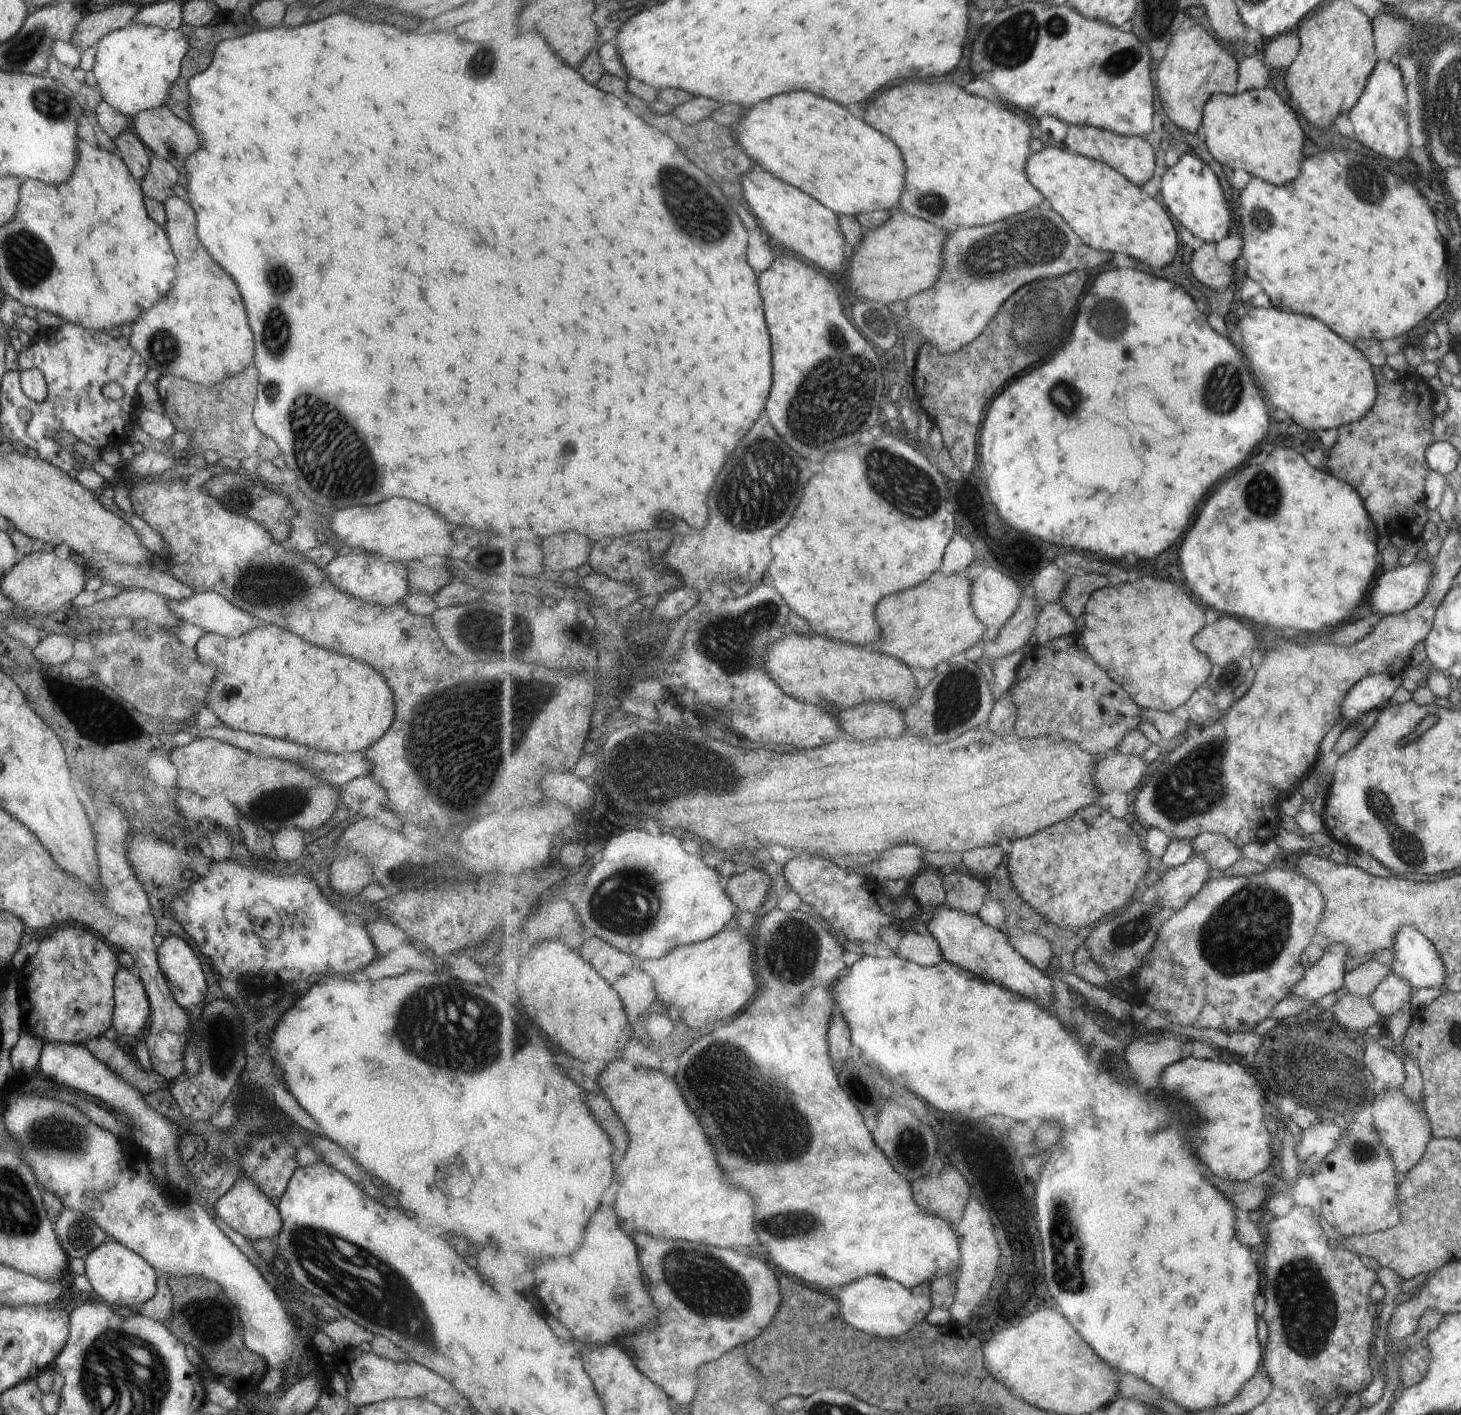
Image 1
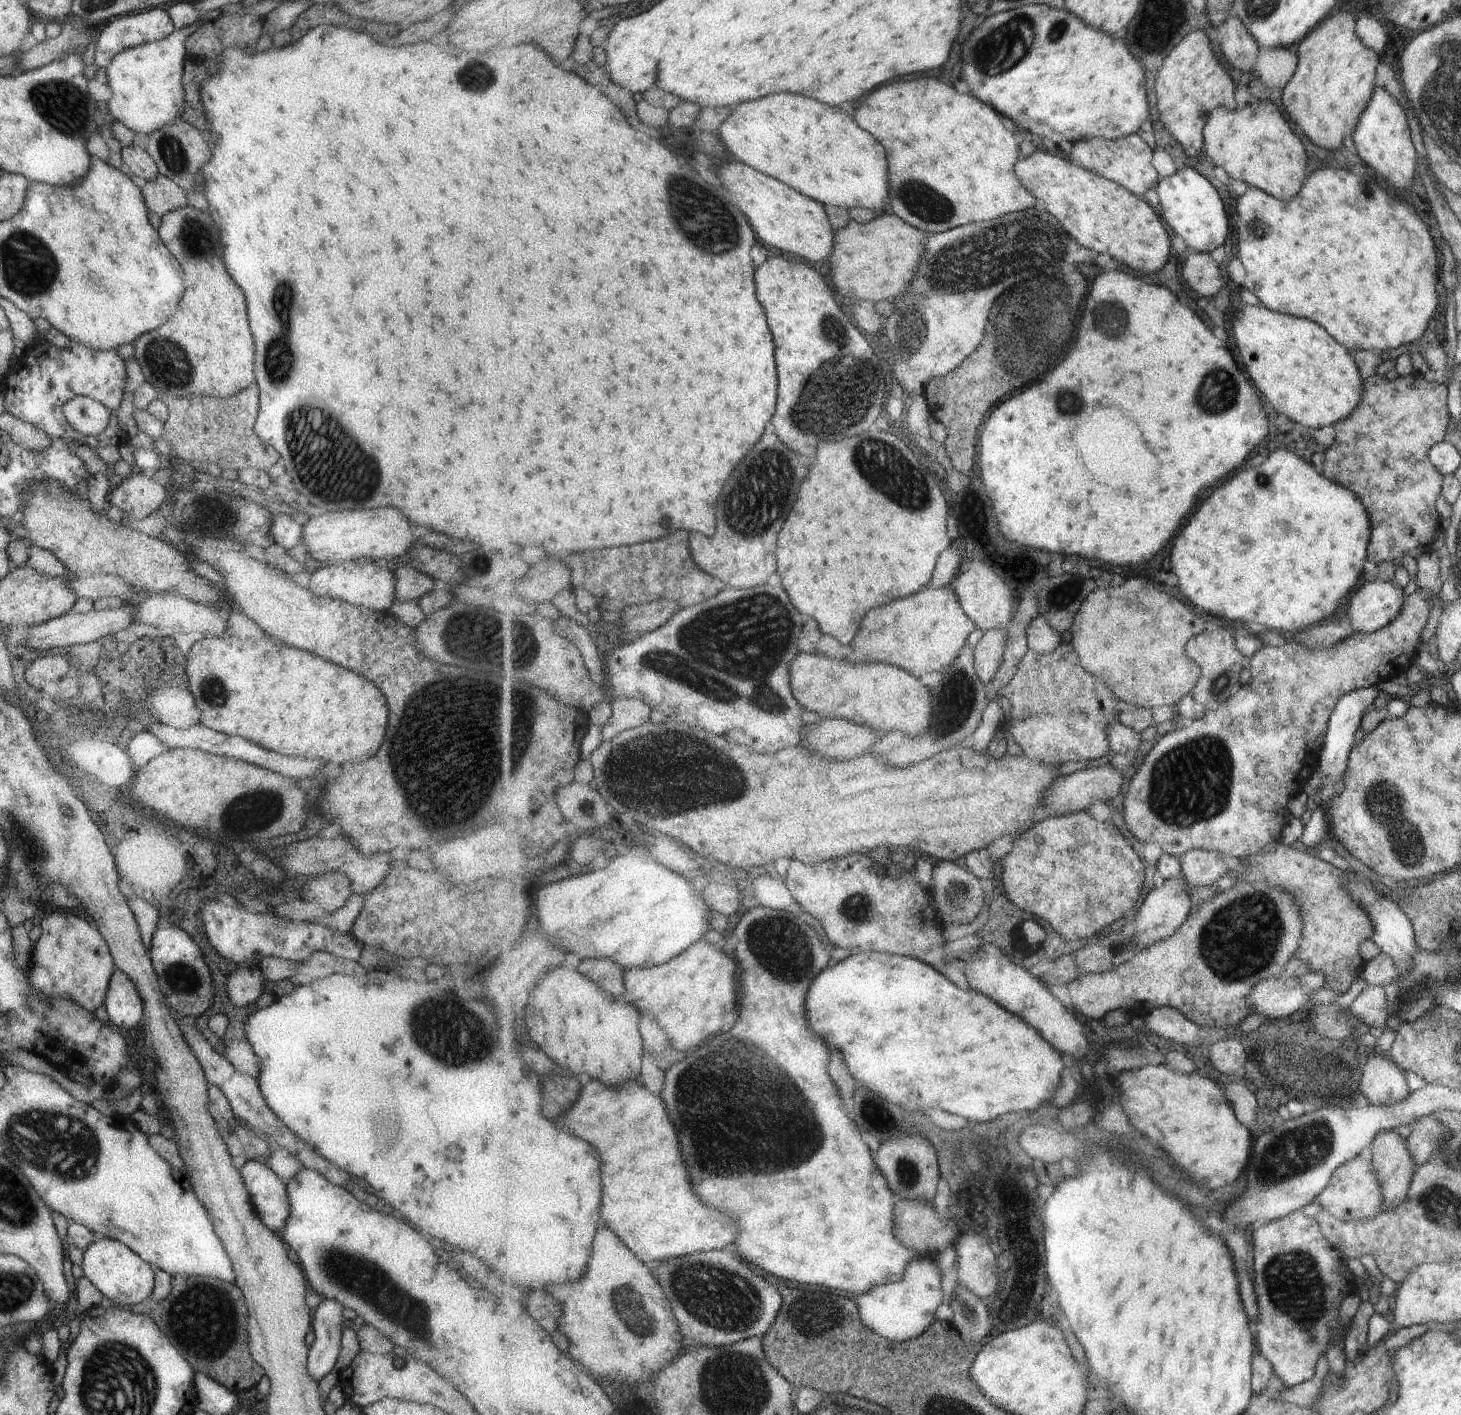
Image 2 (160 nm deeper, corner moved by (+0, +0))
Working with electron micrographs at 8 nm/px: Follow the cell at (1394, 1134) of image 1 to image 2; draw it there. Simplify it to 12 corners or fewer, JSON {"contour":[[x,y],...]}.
{"contour":[[1393,1129],[1368,1154],[1380,1188],[1379,1213],[1394,1211],[1415,1168]]}

